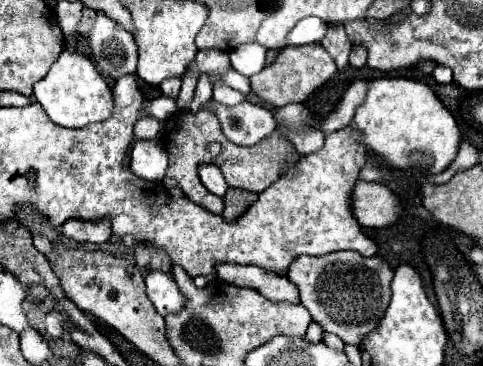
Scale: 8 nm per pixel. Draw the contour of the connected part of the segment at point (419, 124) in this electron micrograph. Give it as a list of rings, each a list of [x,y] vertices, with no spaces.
[[[376,78],[368,84],[368,94],[358,106],[352,128],[360,132],[358,142],[380,154],[392,168],[410,174],[440,174],[458,154],[460,130],[454,116],[436,94],[418,80]]]

